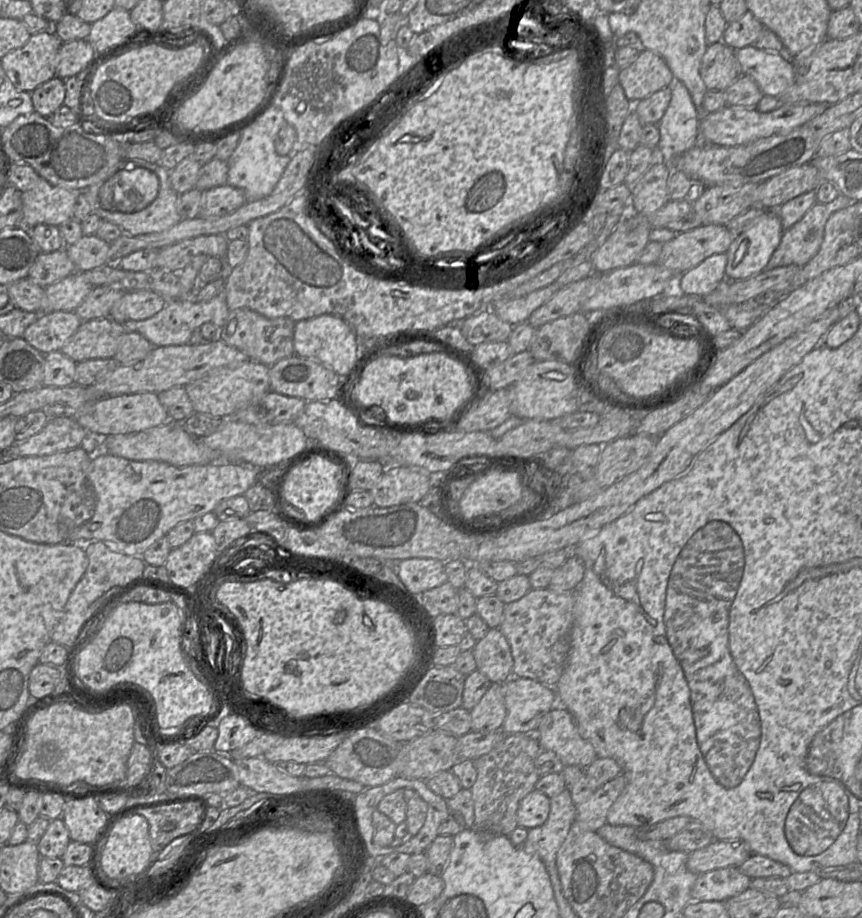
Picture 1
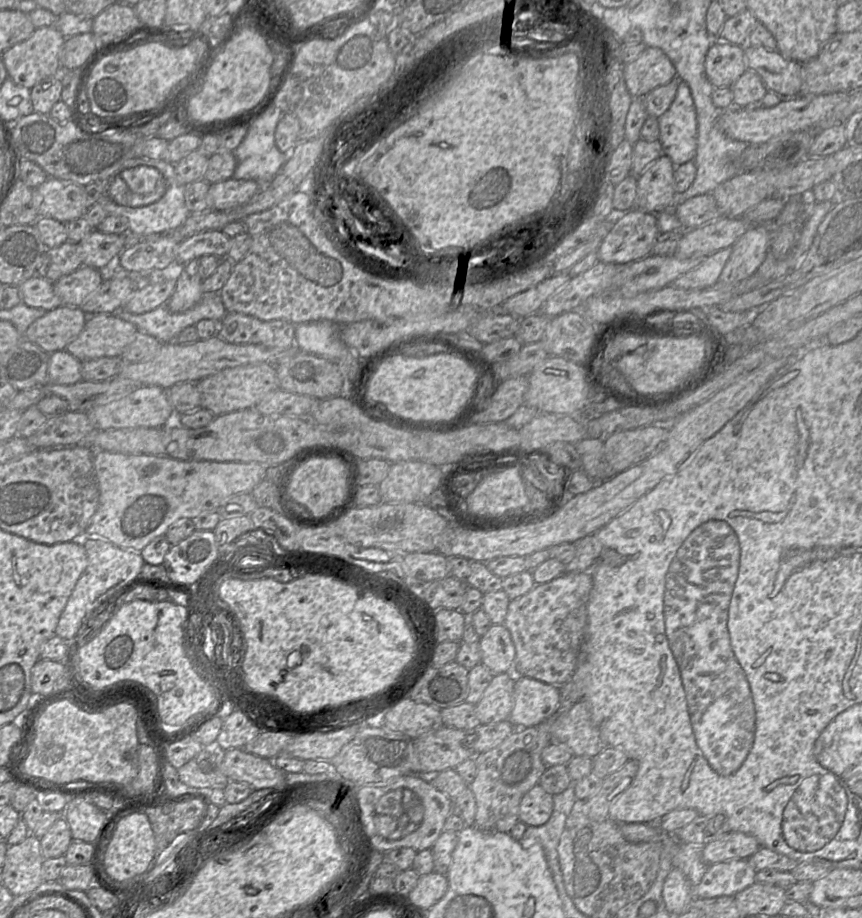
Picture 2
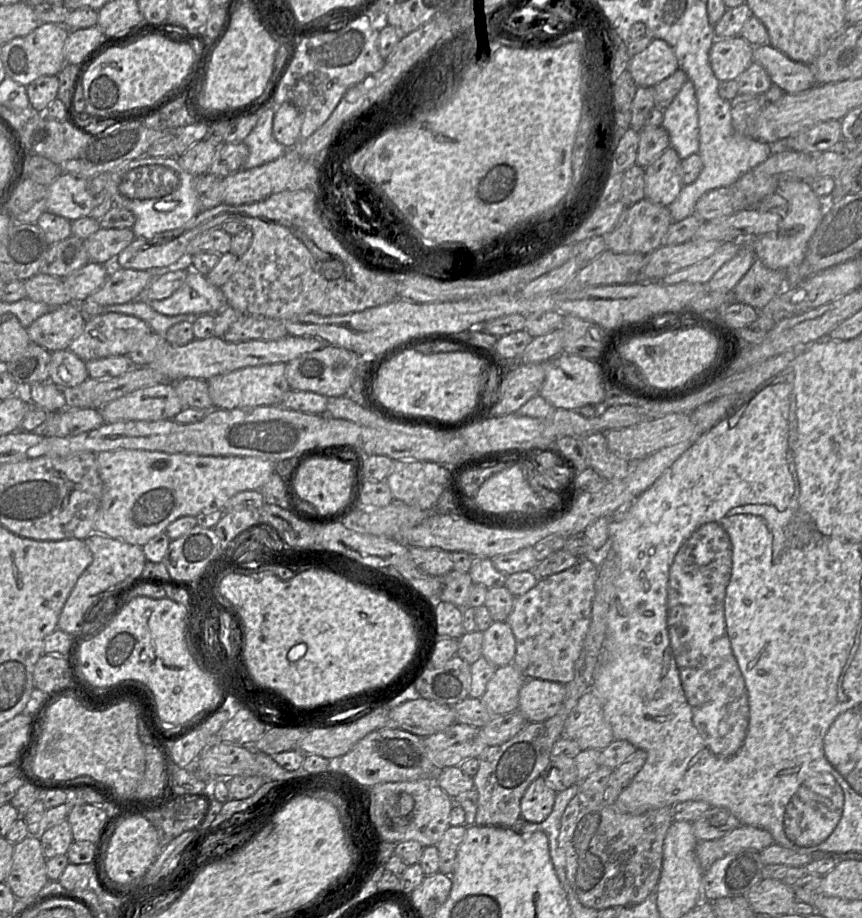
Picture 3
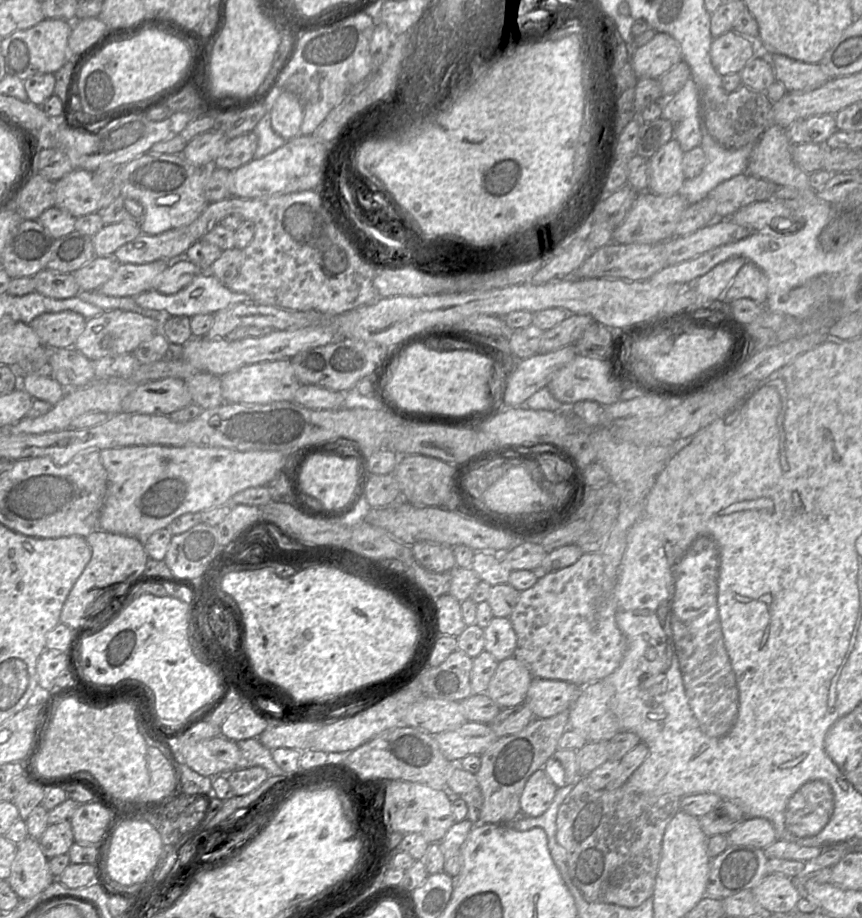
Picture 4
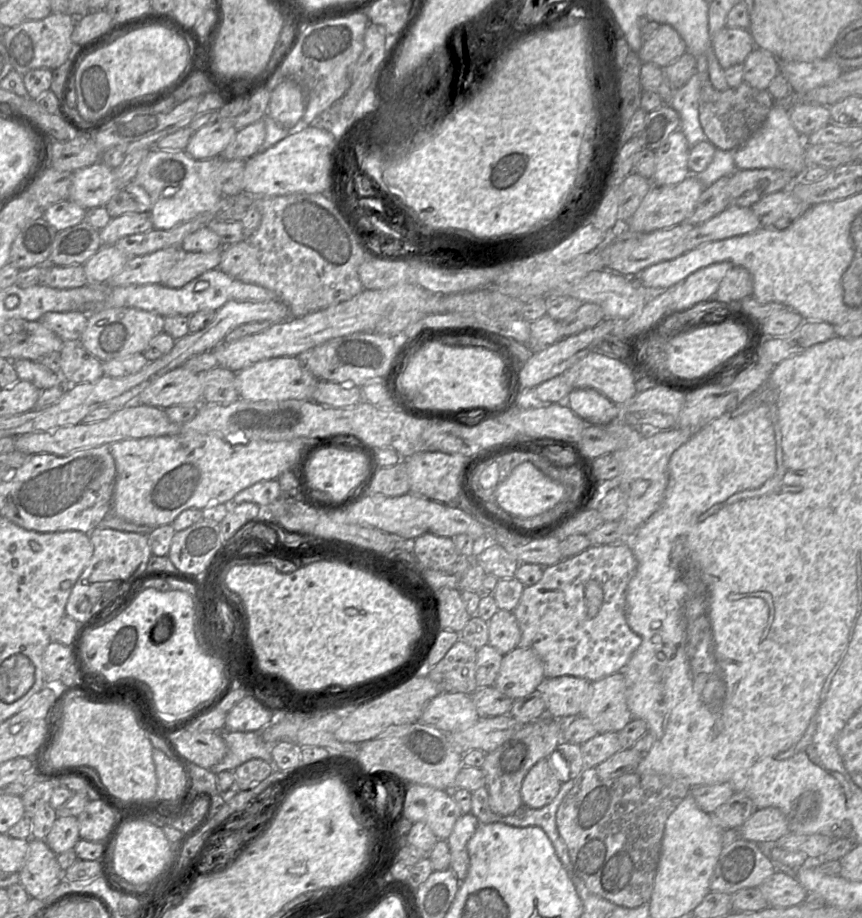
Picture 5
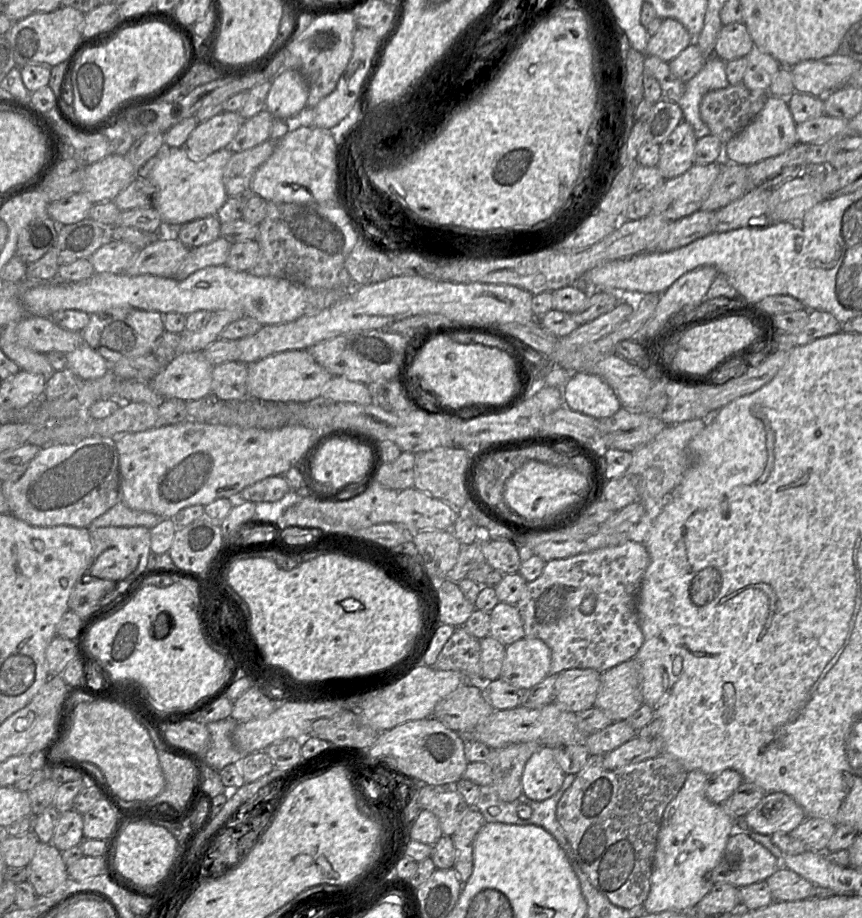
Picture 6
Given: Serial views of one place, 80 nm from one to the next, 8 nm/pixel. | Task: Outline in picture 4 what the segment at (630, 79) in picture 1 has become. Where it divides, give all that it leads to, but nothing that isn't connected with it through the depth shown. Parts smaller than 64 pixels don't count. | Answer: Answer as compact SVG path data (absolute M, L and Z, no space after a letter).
M657 32L645 45L631 51L637 78L659 79L682 60L680 44L664 32Z

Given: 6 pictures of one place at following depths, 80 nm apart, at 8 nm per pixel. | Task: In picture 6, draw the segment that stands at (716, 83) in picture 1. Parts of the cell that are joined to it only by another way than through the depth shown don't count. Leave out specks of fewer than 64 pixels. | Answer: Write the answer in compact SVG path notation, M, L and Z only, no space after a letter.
M742 23L722 26L714 48L714 54L725 63L746 57L754 47L752 38Z

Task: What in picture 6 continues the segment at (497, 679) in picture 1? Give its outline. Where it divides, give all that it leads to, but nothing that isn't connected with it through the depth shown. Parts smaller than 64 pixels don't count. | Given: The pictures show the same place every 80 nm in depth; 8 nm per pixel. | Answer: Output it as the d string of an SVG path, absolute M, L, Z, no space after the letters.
M498 602L489 614L490 635L505 647L525 637L516 605Z

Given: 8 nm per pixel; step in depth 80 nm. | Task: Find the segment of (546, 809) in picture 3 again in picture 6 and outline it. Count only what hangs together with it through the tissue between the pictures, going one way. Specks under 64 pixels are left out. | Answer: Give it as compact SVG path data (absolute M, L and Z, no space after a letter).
M542 746L525 764L521 783L523 794L531 800L543 801L560 788L565 774L559 767L553 747Z

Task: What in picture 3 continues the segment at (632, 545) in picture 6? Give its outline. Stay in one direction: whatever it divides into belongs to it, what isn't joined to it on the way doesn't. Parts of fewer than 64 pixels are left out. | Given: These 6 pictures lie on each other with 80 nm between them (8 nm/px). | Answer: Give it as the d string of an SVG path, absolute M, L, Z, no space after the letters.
M588 558L560 573L539 579L525 594L515 597L507 618L516 640L513 664L526 679L542 679L567 684L574 678L574 666L580 657L591 622L598 567Z

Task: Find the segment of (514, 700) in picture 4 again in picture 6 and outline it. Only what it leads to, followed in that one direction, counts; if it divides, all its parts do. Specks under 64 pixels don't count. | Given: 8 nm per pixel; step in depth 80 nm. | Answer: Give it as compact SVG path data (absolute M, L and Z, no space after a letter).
M523 637L506 646L499 678L529 690L550 674L551 650L540 639Z

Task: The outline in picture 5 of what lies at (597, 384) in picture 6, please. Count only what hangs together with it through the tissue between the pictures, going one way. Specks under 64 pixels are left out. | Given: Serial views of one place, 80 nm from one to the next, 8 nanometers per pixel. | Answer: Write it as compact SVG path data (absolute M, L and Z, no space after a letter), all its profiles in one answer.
M574 389L565 403L588 425L606 425L614 421L619 406L594 389Z

